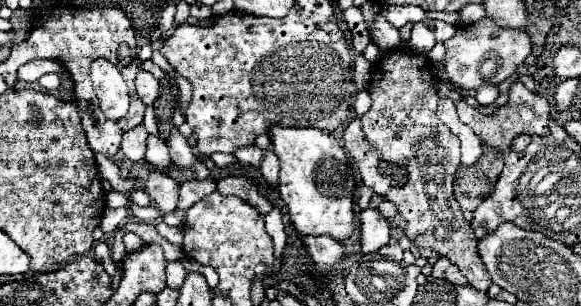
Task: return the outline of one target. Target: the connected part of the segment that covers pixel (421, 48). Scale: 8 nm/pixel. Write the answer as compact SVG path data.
M418 22L412 26L412 36L408 40L408 46L418 52L418 54L428 54L432 50L432 46L436 44L434 40L434 32L428 30L428 26L424 22Z

